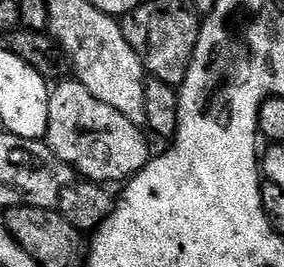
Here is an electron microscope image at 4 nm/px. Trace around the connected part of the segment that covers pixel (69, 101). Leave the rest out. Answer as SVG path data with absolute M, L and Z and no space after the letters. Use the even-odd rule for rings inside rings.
M64 79L51 86L48 95L48 135L46 143L81 178L97 183L127 182L150 160L145 130L130 123L122 111L114 111L106 103L94 99L81 81ZM69 80L69 81L68 81ZM61 84L61 85L60 85Z

